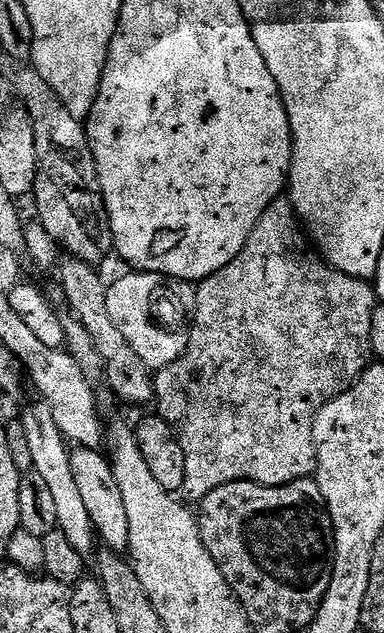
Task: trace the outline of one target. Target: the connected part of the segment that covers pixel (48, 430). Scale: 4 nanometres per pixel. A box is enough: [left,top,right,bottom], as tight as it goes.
[22,400,94,548]

